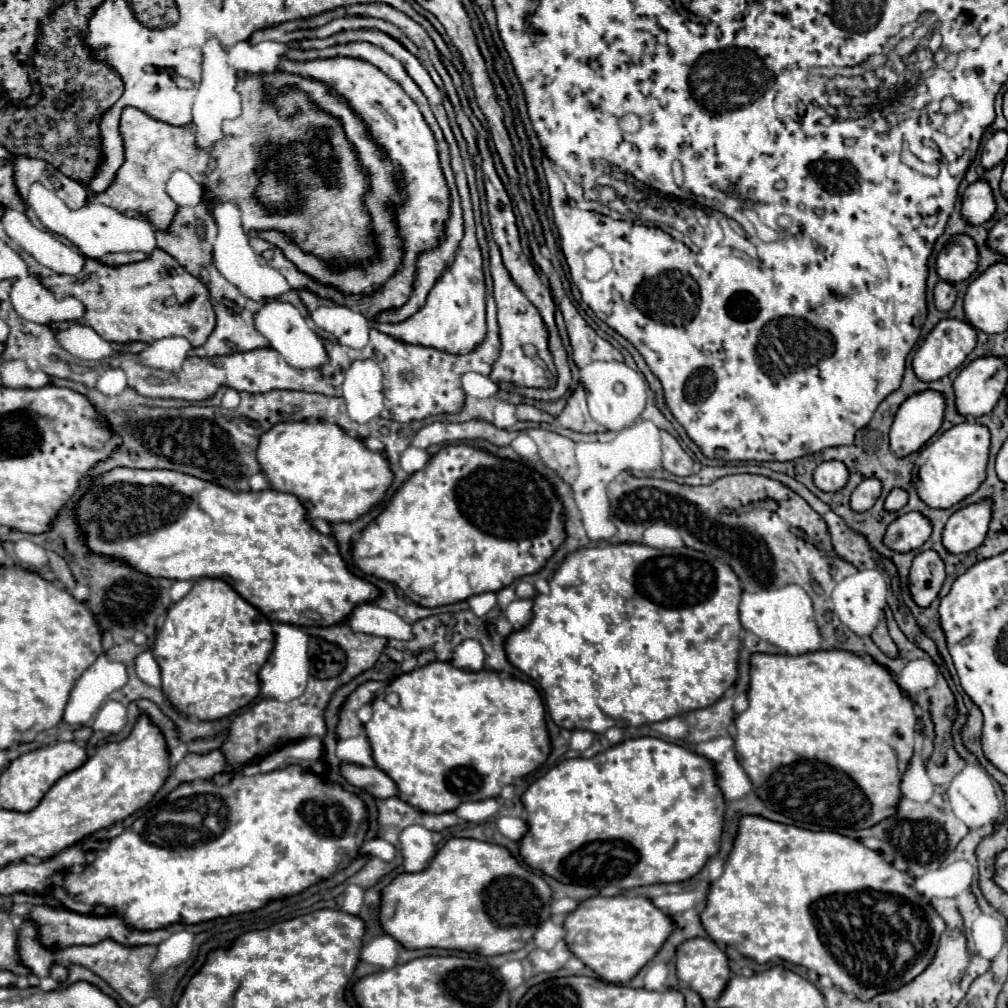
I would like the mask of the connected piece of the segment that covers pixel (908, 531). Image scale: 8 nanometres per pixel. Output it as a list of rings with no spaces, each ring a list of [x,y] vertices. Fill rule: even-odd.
[[[908,512],[898,516],[884,536],[884,542],[898,550],[898,552],[910,552],[920,548],[932,534],[932,524],[926,516],[920,516],[920,512]]]

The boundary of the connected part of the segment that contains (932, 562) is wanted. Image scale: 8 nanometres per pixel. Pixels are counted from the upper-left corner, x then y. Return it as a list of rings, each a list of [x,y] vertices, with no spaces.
[[[924,550],[914,558],[910,568],[910,592],[918,606],[930,606],[938,596],[944,580],[944,562],[936,550]]]

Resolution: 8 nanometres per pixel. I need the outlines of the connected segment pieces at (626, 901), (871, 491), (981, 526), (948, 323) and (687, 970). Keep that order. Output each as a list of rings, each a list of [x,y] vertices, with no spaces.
[[[624,894],[610,896],[610,898],[592,896],[584,900],[574,912],[568,914],[564,928],[566,928],[566,944],[588,968],[592,968],[606,982],[626,984],[656,956],[660,944],[668,940],[668,932],[672,932],[672,916],[656,908],[650,898],[624,896]]]
[[[868,478],[868,480],[864,480],[864,482],[852,492],[850,506],[852,506],[852,510],[856,510],[856,512],[864,512],[864,510],[868,510],[868,508],[874,506],[874,502],[878,500],[880,494],[882,494],[882,484],[880,484],[880,480]]]
[[[978,500],[954,512],[942,532],[942,544],[952,554],[976,550],[986,538],[992,520],[992,500]]]
[[[944,318],[944,320],[940,320],[934,326],[934,330],[926,336],[924,344],[918,348],[918,352],[916,352],[914,360],[912,360],[912,368],[914,368],[916,376],[920,380],[924,380],[924,382],[948,376],[974,350],[974,346],[976,346],[976,334],[978,334],[976,328],[970,322],[966,322],[966,320],[958,320],[958,318]]]
[[[692,938],[676,950],[676,974],[704,1000],[716,1000],[730,980],[726,952],[708,938]]]

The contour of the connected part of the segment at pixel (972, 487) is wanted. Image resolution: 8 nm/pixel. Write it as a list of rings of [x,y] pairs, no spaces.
[[[962,422],[942,432],[932,444],[922,448],[916,464],[914,464],[914,480],[918,496],[930,508],[950,508],[976,492],[976,488],[984,482],[986,464],[990,450],[990,432],[984,424],[978,422]]]

